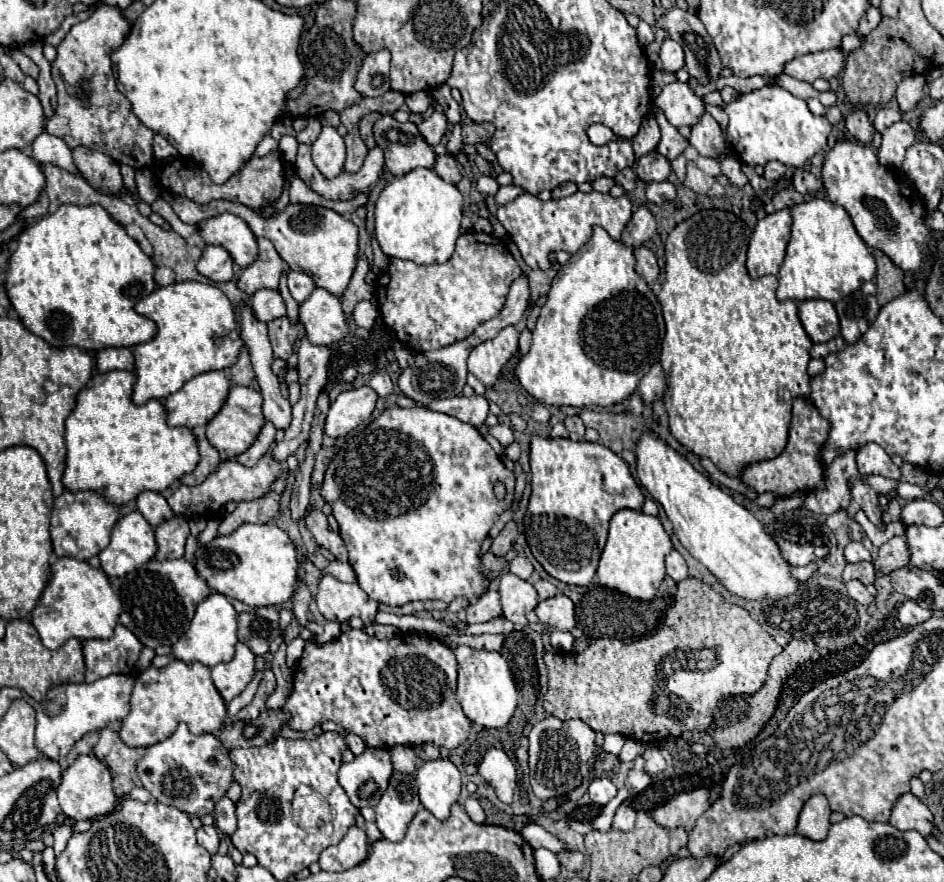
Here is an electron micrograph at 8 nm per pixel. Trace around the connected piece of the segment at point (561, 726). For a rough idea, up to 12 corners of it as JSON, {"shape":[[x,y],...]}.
{"shape":[[538,721],[528,733],[538,799],[588,777],[594,731],[584,721]]}

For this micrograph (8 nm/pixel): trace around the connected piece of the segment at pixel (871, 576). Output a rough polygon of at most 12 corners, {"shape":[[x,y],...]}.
{"shape":[[848,563],[844,581],[860,579],[864,585],[876,583],[872,563]]}

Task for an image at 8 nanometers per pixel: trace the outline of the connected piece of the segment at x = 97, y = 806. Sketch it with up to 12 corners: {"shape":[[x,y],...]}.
{"shape":[[80,755],[62,771],[66,817],[92,819],[114,809],[110,769]]}

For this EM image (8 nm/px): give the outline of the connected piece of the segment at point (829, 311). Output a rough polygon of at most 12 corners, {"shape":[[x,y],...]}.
{"shape":[[830,301],[798,303],[800,321],[814,343],[840,333]]}

